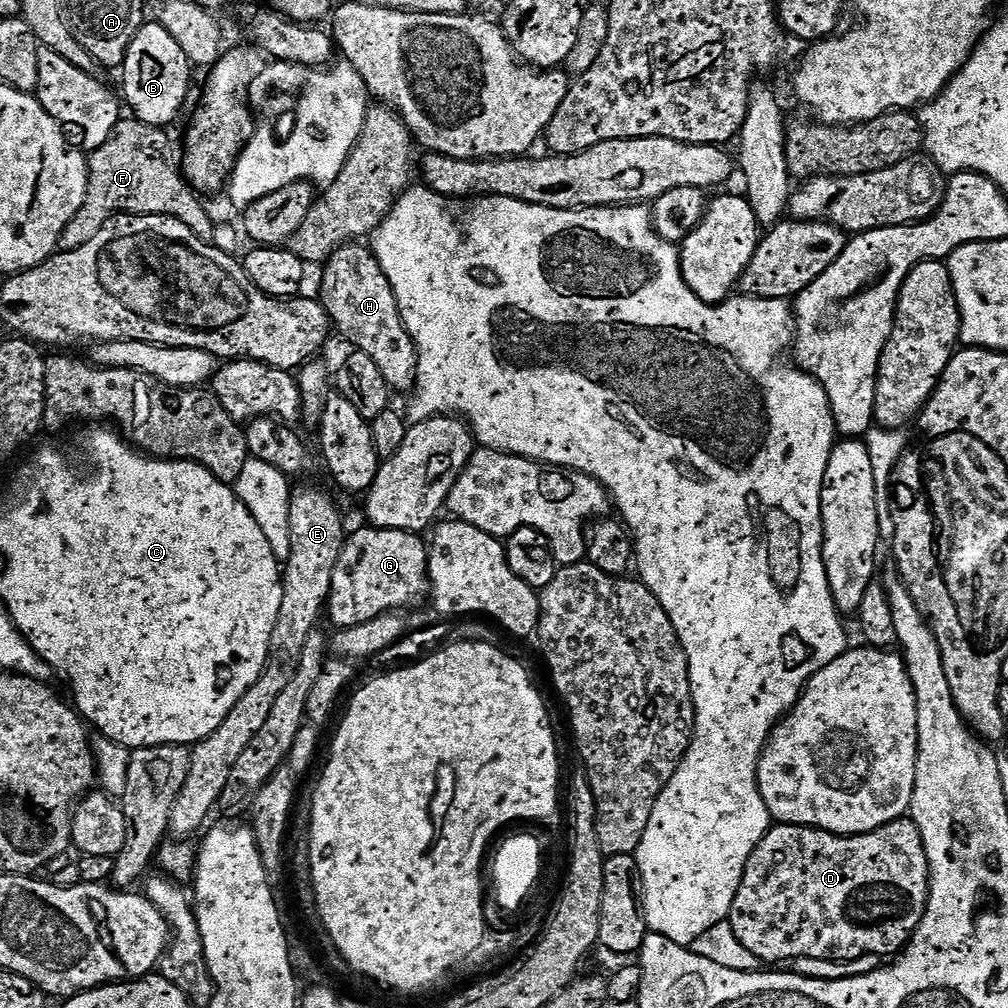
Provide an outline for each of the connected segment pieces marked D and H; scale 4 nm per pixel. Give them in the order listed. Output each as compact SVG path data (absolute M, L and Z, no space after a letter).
M901 818L890 822L886 826L874 829L873 832L865 832L862 836L835 836L832 832L824 832L820 828L810 828L802 824L781 824L777 823L775 826L769 827L768 832L762 838L762 842L758 842L758 846L750 854L750 858L746 862L744 867L744 877L742 882L738 886L738 894L734 898L734 906L732 907L732 915L730 917L731 924L733 926L734 934L737 935L739 942L742 942L743 946L746 946L750 953L757 956L761 962L767 962L769 960L769 965L776 966L779 960L785 960L785 962L791 962L800 958L812 958L812 959L824 959L830 961L851 961L858 960L864 955L878 955L881 958L892 958L897 954L904 951L908 947L912 937L916 935L918 929L920 929L920 924L924 920L924 911L928 905L928 886L930 883L930 873L928 870L928 859L926 858L926 850L924 849L924 843L922 842L922 834L918 830L918 826L911 818Z
M360 242L344 244L323 265L324 277L320 280L320 293L318 299L328 311L329 321L349 340L355 351L374 358L374 366L382 370L382 378L386 378L389 389L393 393L411 393L416 386L416 371L418 370L418 354L416 343L410 338L406 326L402 322L402 314L398 310L398 298L382 270L382 266L376 261L376 255L371 247Z

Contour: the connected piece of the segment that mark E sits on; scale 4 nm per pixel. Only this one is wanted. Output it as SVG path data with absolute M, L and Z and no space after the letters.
M312 484L297 487L290 502L290 558L282 568L282 610L278 610L278 622L274 634L270 634L270 650L267 666L250 690L235 703L234 709L223 720L212 735L191 747L191 764L186 784L172 808L169 829L178 838L190 838L207 820L212 810L219 805L222 791L230 780L230 772L250 742L266 726L275 699L294 678L294 672L301 662L306 638L317 631L316 624L325 615L328 595L334 578L334 566L338 566L340 552L344 549L346 531L340 508L320 488Z

